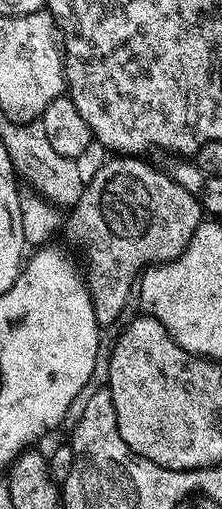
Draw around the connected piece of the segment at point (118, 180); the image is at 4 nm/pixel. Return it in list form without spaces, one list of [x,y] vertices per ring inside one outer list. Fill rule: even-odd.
[[[111,156],[108,157],[107,163],[101,168],[101,172],[97,172],[97,176],[93,176],[91,182],[84,185],[81,192],[81,200],[77,200],[77,204],[70,207],[69,213],[66,216],[65,221],[61,226],[61,234],[67,237],[67,242],[71,246],[76,246],[77,249],[83,253],[83,266],[87,269],[87,276],[85,272],[85,283],[87,285],[87,292],[91,297],[91,303],[93,304],[93,312],[95,313],[95,319],[98,320],[100,327],[113,324],[120,316],[122,310],[125,308],[126,301],[131,295],[131,289],[133,288],[133,282],[142,275],[145,267],[148,264],[158,264],[160,262],[170,262],[172,258],[175,258],[184,250],[189,244],[189,240],[193,236],[193,232],[197,232],[197,228],[205,220],[205,210],[199,202],[182,186],[179,182],[174,182],[167,174],[162,174],[159,170],[154,170],[147,162],[142,162],[144,159],[139,156]]]

